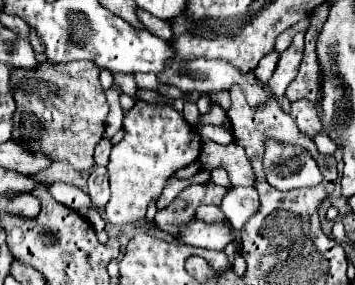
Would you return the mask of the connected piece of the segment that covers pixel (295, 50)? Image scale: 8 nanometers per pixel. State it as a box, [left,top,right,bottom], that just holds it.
[267,33,303,97]

